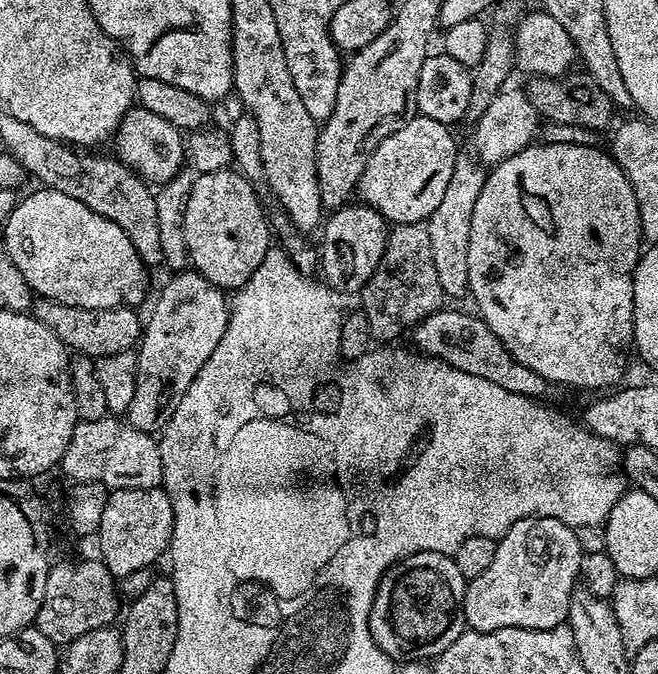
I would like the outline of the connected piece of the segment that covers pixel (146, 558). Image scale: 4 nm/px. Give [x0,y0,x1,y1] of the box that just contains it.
[98,487,177,578]

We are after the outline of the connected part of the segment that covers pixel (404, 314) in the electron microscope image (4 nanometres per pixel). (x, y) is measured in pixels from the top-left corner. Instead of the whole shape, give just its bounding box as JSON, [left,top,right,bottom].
[368,223,446,326]

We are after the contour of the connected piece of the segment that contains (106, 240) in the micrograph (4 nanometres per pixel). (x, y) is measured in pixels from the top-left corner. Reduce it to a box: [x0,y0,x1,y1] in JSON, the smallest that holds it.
[2,186,149,308]

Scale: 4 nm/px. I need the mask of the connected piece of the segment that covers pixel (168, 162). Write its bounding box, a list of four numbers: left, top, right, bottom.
[114,106,186,186]

